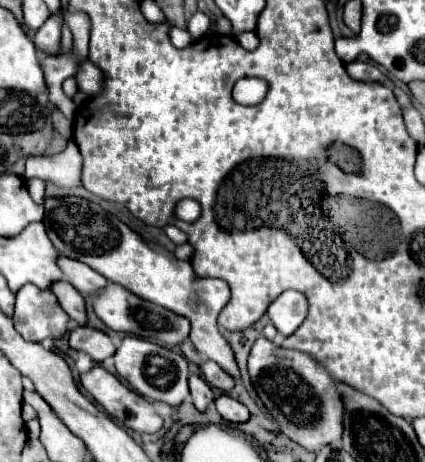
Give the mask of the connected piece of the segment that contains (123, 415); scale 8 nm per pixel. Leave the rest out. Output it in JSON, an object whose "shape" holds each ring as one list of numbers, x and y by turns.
{"shape":[[95,366,93,370,89,370,87,374,81,376,81,384,83,388,95,398,95,402,119,424,135,430,135,432,157,432,163,426,163,418,155,412,153,404,149,400,145,400,143,396,139,396,137,392,129,390,125,384,121,384,113,374,109,374,105,368]]}

